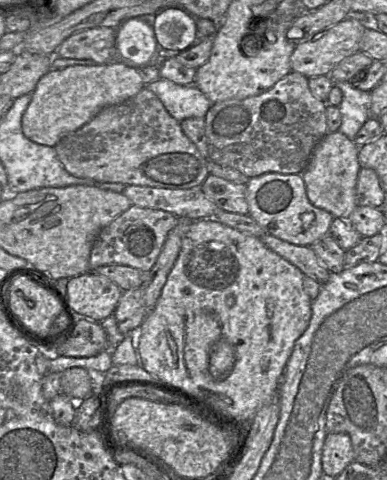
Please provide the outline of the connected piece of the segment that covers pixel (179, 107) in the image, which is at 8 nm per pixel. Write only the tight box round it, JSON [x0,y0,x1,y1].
[146,78,213,122]

